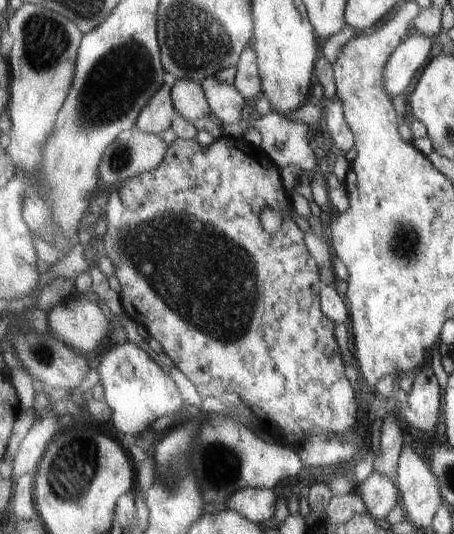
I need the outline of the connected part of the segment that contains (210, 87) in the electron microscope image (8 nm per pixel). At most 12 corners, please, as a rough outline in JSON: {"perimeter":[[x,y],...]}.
{"perimeter":[[216,76],[201,85],[223,125],[241,127],[245,98]]}

